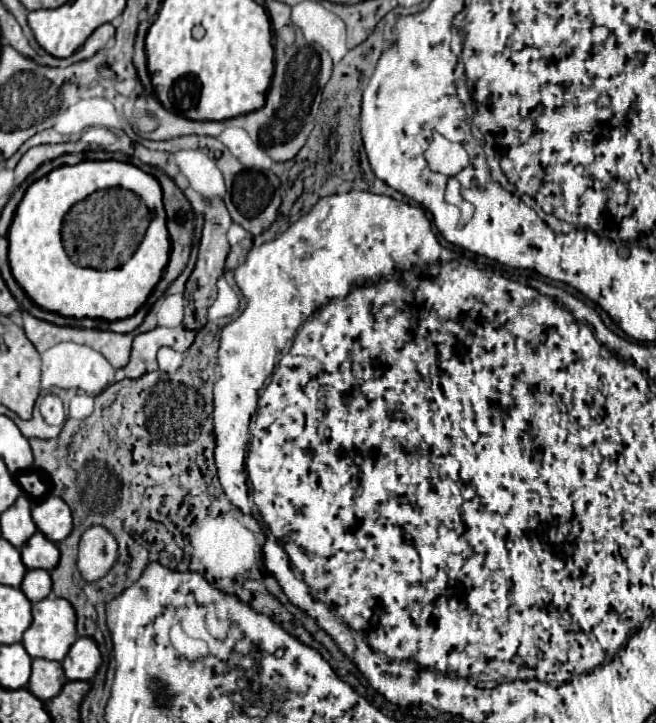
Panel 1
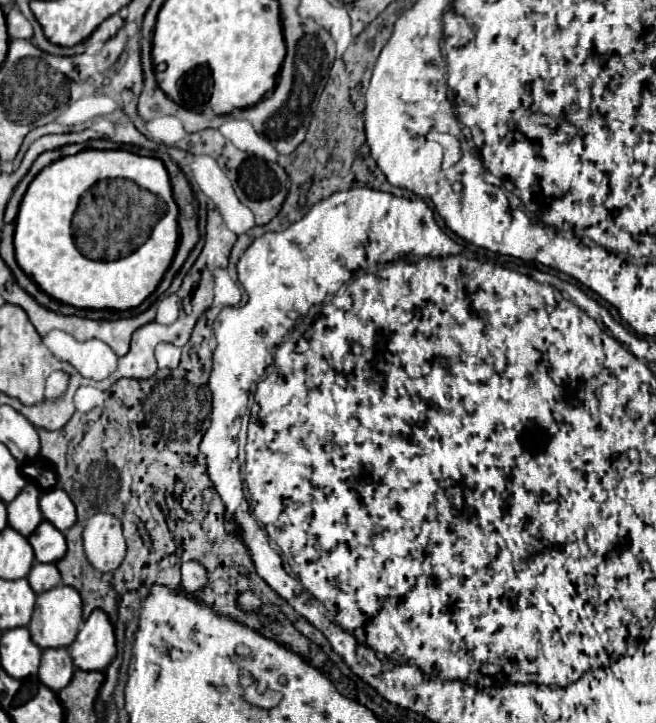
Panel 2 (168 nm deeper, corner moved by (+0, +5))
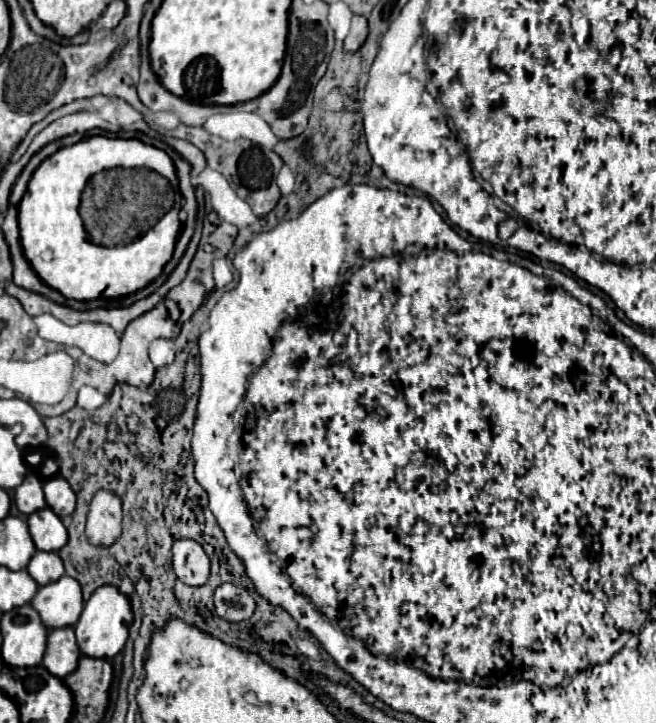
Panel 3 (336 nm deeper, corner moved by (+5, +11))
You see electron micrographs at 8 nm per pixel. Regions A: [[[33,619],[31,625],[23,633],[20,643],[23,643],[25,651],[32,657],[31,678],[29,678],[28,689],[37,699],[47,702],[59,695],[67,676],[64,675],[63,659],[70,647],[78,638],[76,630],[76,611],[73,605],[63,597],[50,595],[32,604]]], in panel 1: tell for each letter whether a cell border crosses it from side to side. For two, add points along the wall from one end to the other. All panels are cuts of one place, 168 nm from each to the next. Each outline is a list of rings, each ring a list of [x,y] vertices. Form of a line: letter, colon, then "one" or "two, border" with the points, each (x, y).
A: two, border (32, 659), (39, 657), (59, 660), (61, 662)

